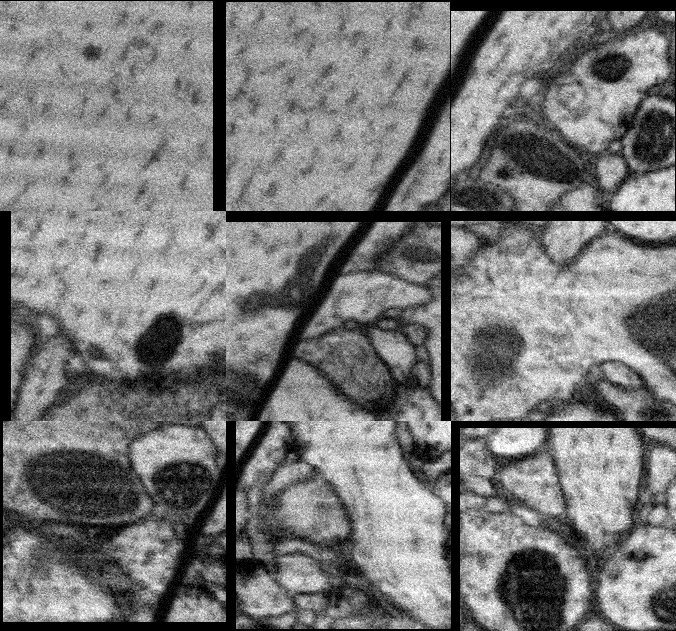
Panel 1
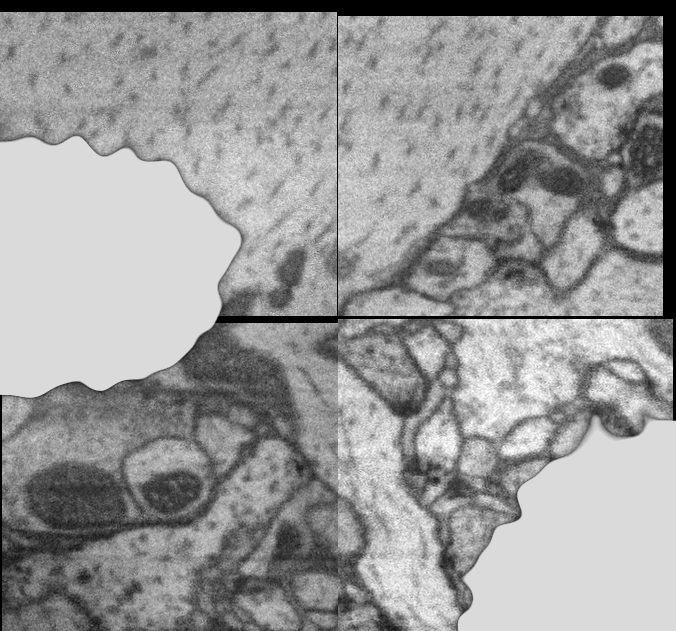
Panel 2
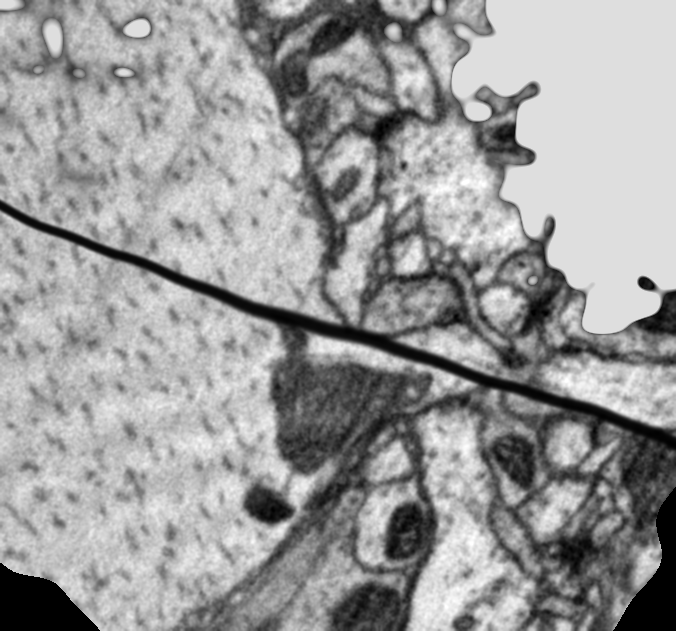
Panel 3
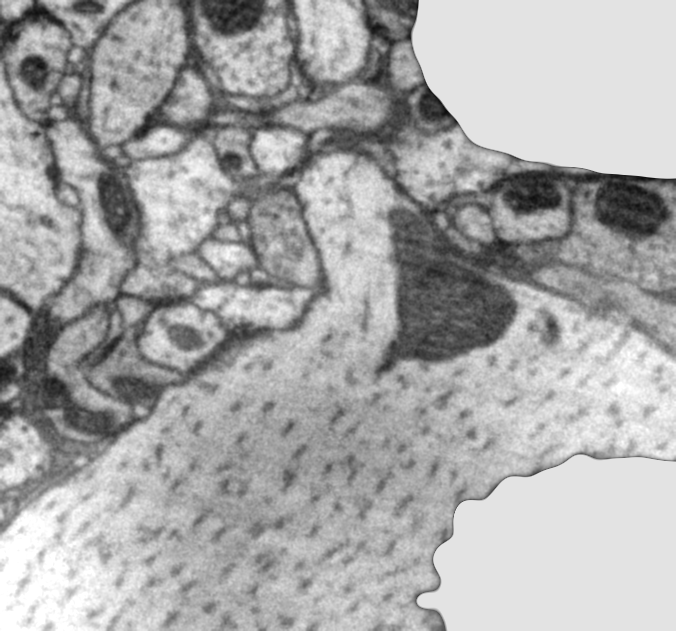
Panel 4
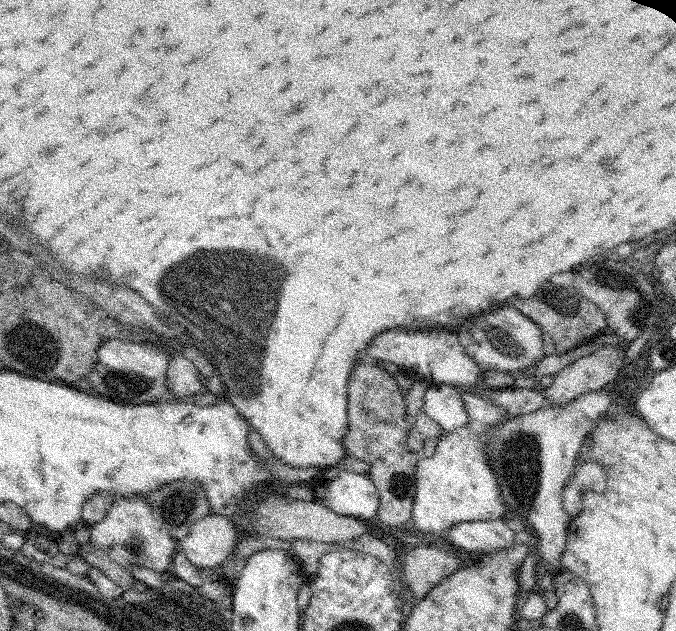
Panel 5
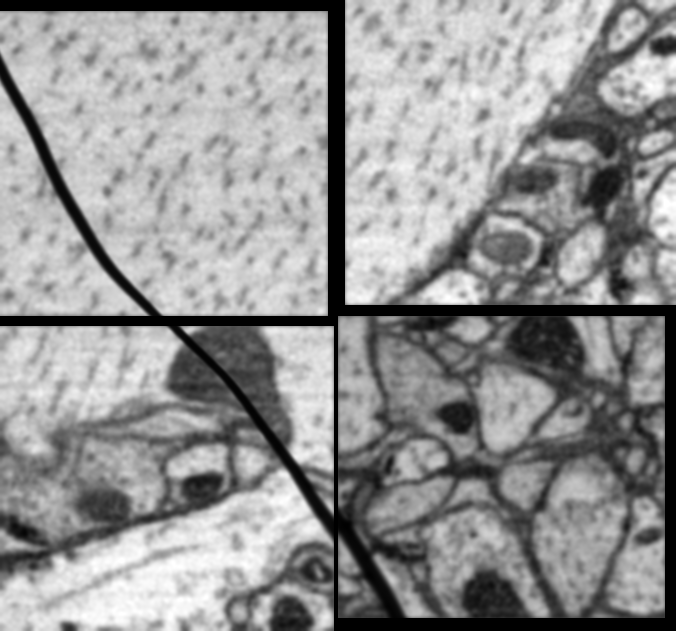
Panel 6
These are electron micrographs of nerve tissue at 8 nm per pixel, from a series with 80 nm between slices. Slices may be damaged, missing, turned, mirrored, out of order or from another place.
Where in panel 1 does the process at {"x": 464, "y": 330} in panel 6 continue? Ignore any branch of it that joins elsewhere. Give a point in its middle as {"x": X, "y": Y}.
{"x": 401, "y": 355}

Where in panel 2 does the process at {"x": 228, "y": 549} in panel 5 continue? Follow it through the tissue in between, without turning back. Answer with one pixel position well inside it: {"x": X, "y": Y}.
{"x": 316, "y": 589}

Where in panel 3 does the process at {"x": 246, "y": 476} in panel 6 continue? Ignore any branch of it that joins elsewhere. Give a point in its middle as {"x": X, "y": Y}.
{"x": 397, "y": 459}

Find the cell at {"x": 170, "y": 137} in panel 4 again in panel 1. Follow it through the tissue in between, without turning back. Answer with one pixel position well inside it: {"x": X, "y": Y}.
{"x": 520, "y": 436}

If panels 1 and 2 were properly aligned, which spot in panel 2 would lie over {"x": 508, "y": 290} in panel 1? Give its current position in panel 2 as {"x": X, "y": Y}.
{"x": 508, "y": 302}

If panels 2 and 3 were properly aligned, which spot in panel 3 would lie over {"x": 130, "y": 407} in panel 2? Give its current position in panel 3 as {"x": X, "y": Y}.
{"x": 308, "y": 534}

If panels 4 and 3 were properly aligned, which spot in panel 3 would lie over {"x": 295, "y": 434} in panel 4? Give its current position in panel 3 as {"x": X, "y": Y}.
{"x": 230, "y": 256}

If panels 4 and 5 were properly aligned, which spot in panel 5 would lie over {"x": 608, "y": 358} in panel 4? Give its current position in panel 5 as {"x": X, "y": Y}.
{"x": 88, "y": 203}

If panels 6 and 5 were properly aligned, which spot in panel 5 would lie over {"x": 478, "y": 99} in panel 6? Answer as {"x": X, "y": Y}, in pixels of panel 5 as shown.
{"x": 561, "y": 206}

